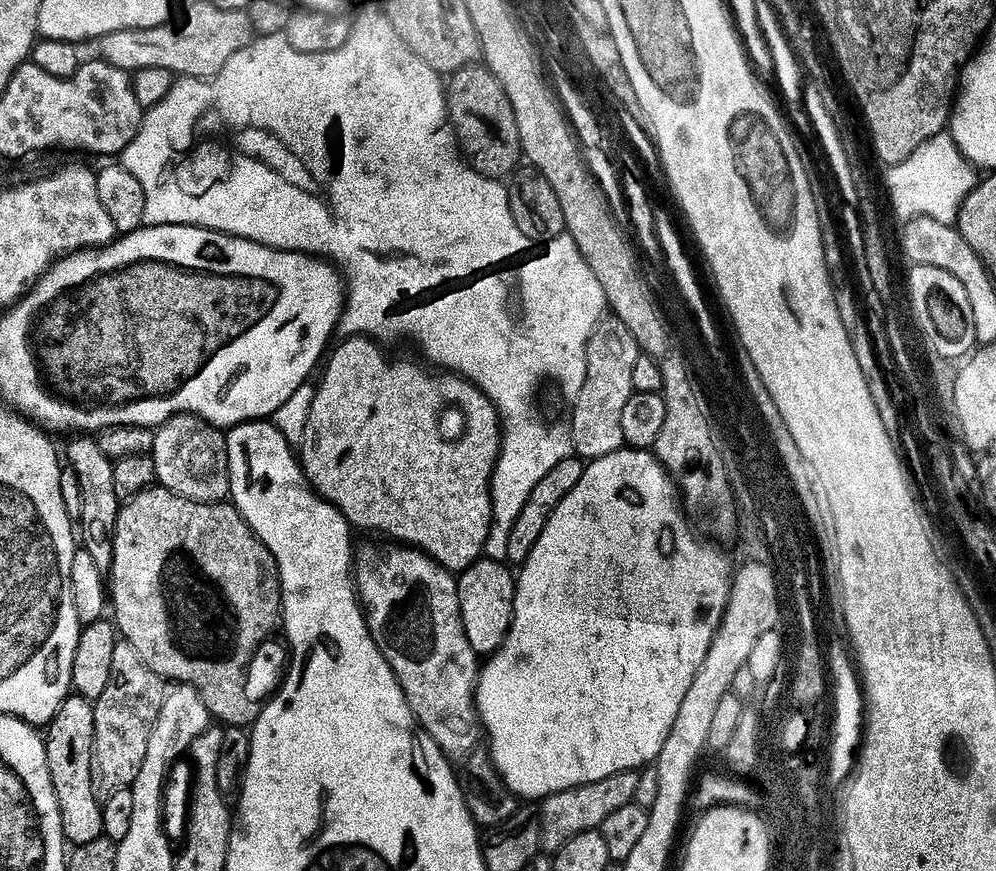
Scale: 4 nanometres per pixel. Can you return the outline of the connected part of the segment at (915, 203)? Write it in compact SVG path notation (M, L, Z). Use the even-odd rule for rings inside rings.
M948 134L930 138L930 142L918 146L918 150L914 150L906 162L891 165L887 172L888 196L904 222L918 216L929 216L934 218L934 222L955 225L960 219L964 199L978 183L977 169L969 164Z

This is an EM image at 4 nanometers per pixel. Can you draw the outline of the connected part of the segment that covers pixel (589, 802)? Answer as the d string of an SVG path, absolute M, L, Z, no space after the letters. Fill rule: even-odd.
M635 771L619 772L602 782L583 784L581 788L571 788L568 792L556 792L547 797L543 801L544 809L538 821L543 851L549 854L559 852L570 838L599 829L606 818L614 814L614 810L622 810L622 806L633 803L637 799L636 791L640 788L640 780L636 776L639 775Z

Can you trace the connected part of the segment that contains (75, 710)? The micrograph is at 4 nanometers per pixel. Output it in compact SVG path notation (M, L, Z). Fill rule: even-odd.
M72 694L65 700L52 719L46 734L47 760L50 778L58 794L58 806L62 810L62 826L65 839L75 847L89 845L104 836L104 809L98 797L98 784L94 779L95 752L93 701Z

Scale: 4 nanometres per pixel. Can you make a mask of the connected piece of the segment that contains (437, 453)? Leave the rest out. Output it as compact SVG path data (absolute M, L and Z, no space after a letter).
M349 335L347 339L340 345L337 343L331 349L322 370L324 377L320 380L320 389L311 397L309 421L306 422L304 440L298 447L298 459L304 469L304 477L308 479L312 491L334 505L347 518L353 529L381 532L382 535L389 536L397 545L423 552L431 560L441 564L447 572L453 574L465 572L467 568L474 566L482 559L486 538L490 538L492 475L497 462L500 461L502 443L502 425L496 408L490 402L490 398L482 394L482 390L475 388L469 380L459 374L445 374L443 371L433 370L421 363L419 359L416 359L417 361L395 360L380 349L383 347L377 341L367 336Z

